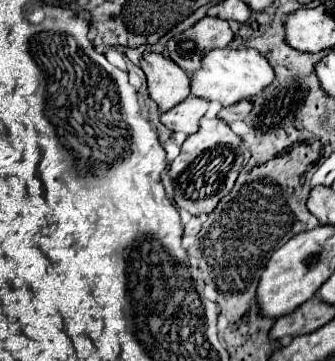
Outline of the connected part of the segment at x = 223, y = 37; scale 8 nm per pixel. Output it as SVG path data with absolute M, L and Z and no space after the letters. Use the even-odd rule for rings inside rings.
M204 16L194 26L172 36L166 44L168 56L186 72L196 72L202 66L202 56L214 48L226 48L234 38L230 26L222 18Z

